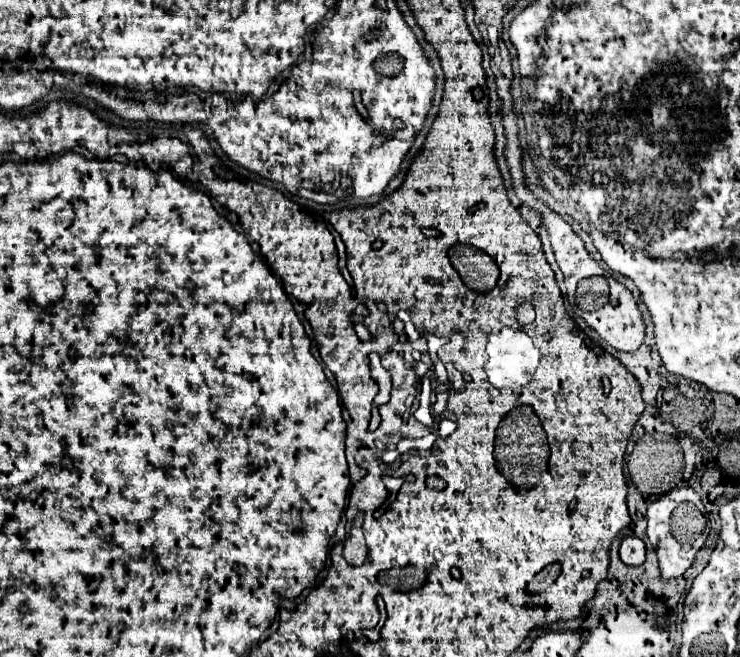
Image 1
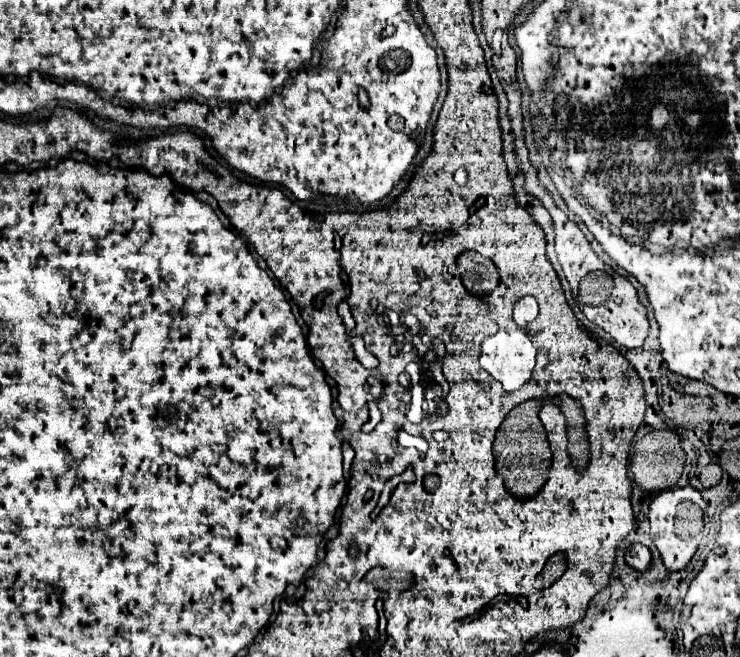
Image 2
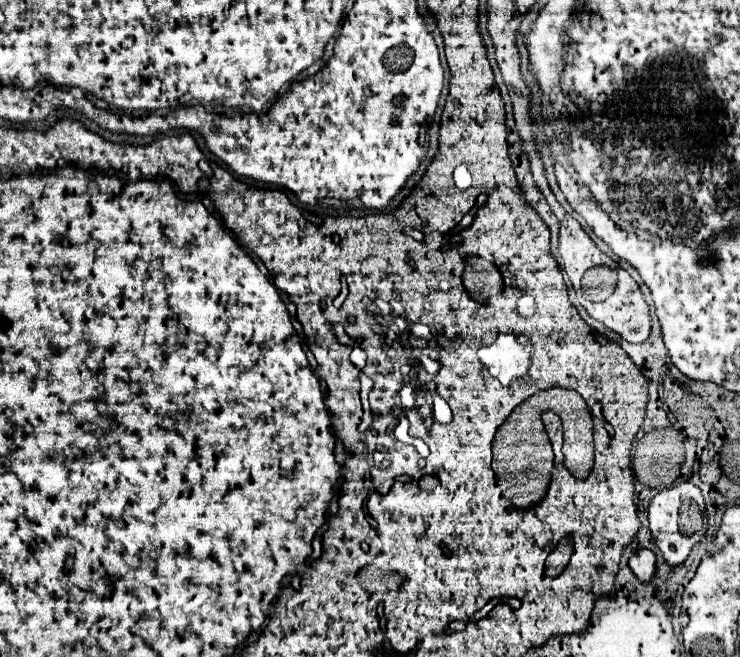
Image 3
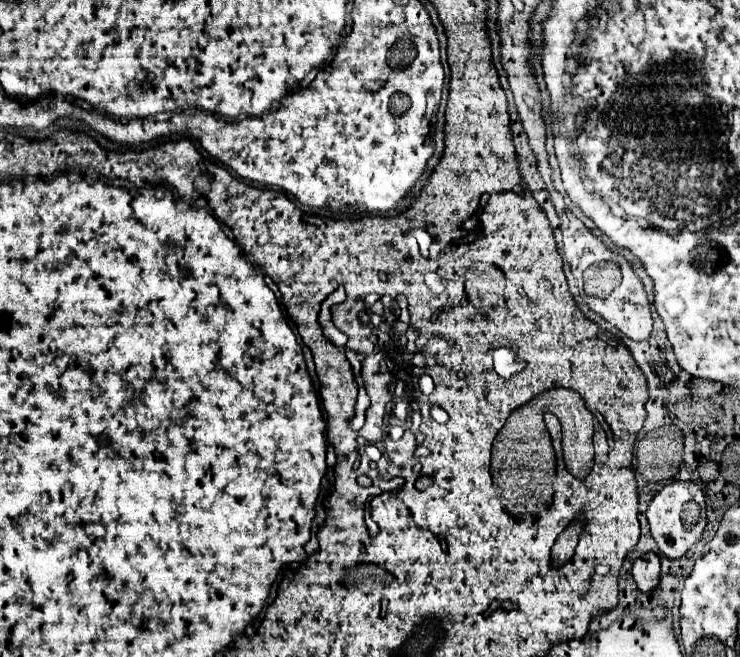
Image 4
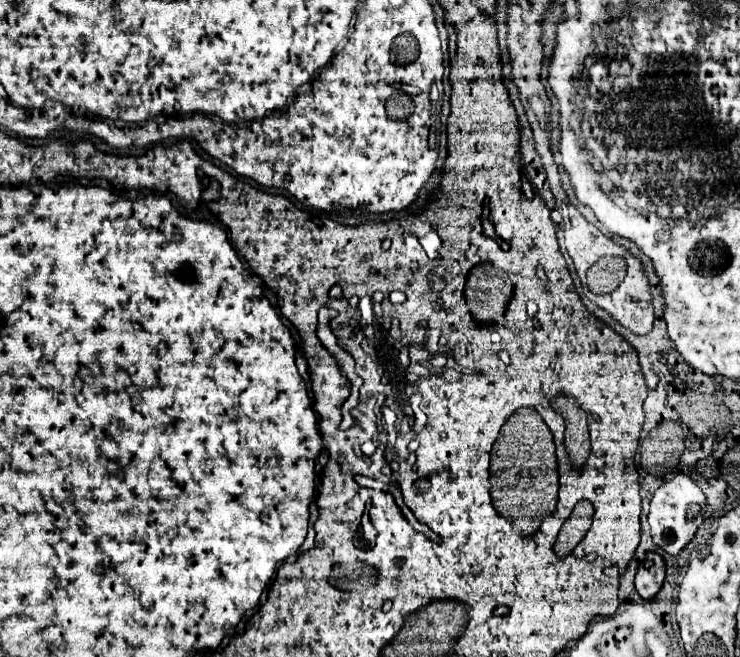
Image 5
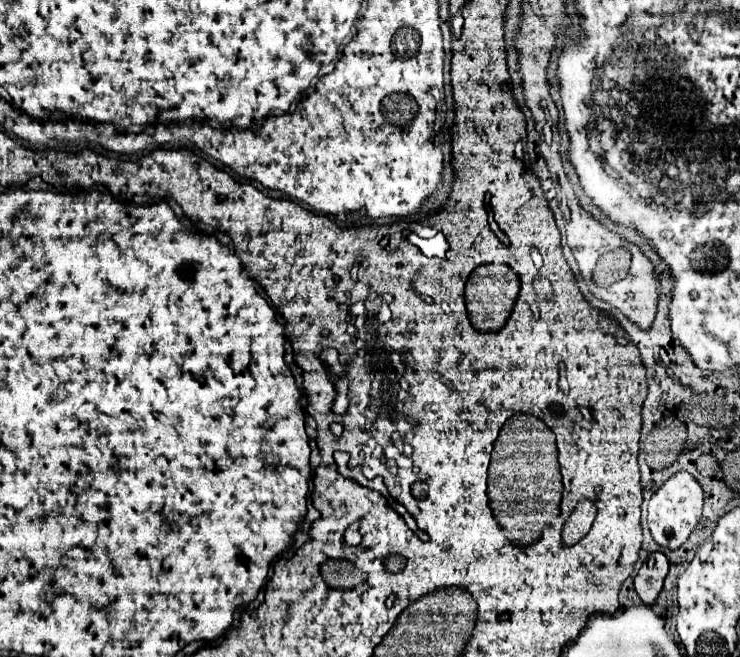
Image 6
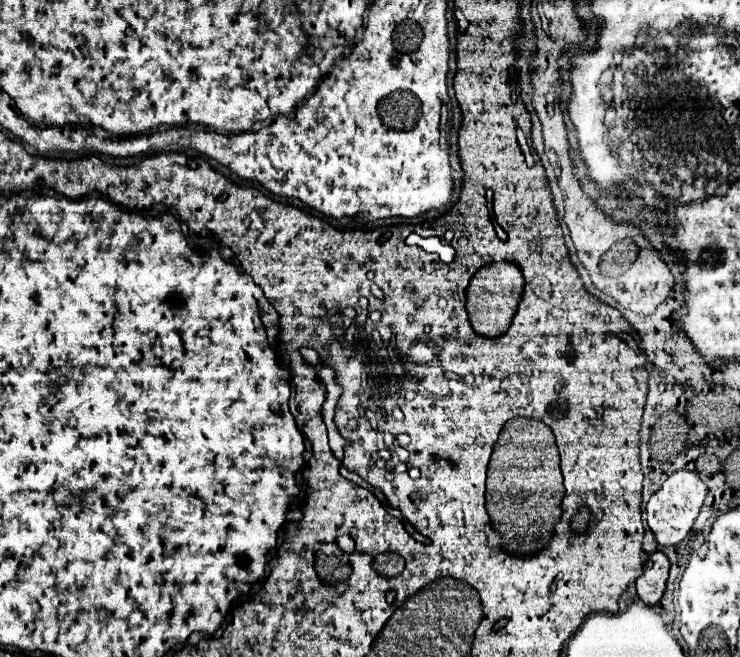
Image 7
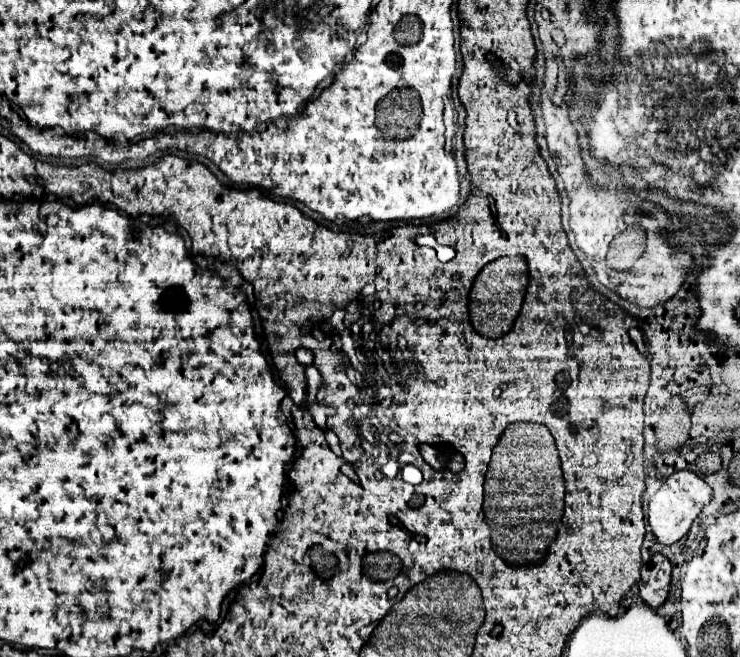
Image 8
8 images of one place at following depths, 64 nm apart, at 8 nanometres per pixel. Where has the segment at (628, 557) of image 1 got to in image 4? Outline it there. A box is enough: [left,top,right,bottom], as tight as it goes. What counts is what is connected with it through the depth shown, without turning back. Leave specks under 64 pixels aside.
[632,552,660,592]

